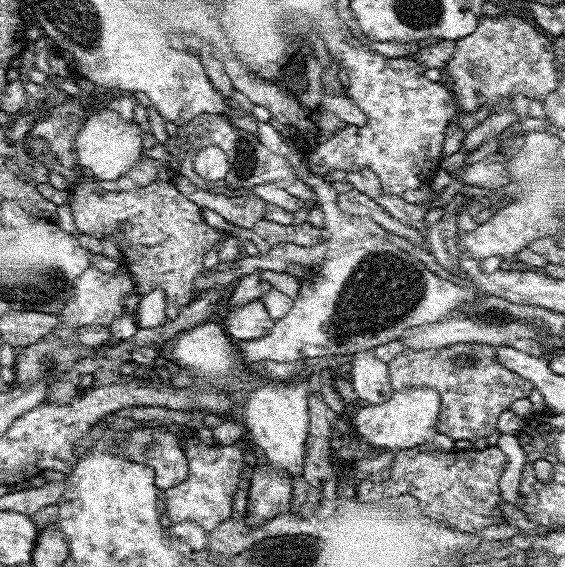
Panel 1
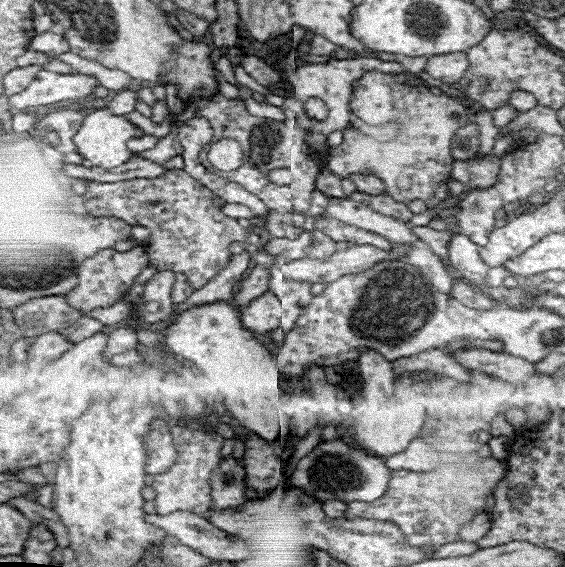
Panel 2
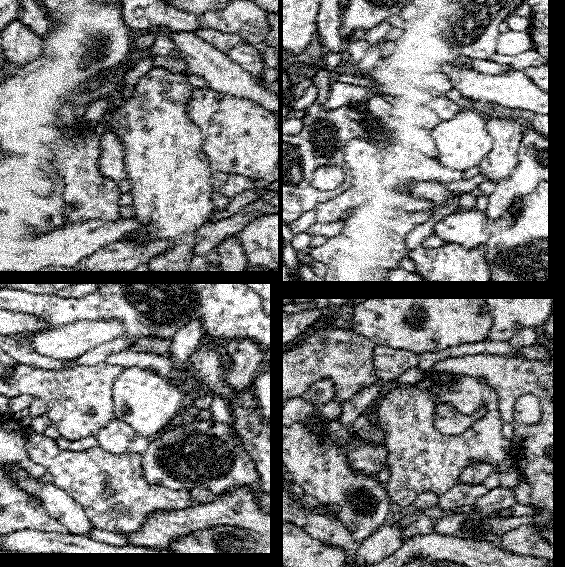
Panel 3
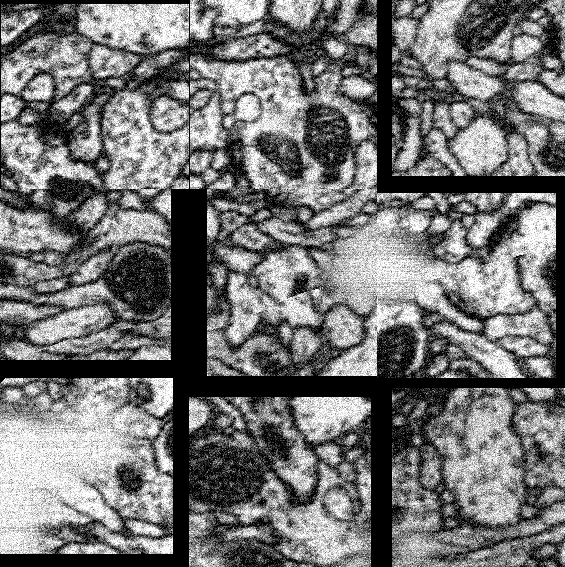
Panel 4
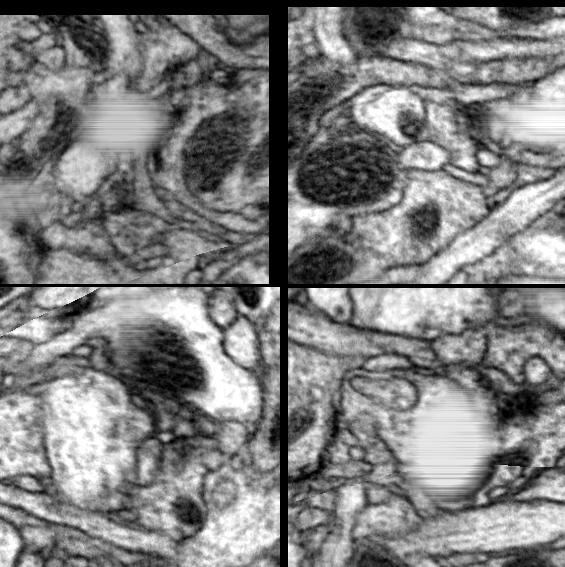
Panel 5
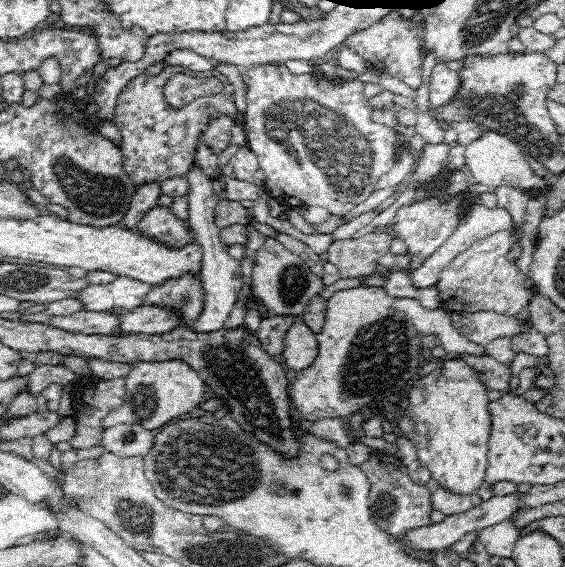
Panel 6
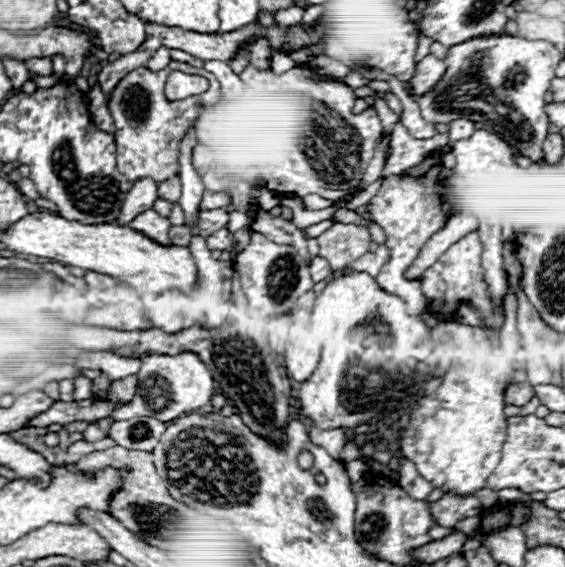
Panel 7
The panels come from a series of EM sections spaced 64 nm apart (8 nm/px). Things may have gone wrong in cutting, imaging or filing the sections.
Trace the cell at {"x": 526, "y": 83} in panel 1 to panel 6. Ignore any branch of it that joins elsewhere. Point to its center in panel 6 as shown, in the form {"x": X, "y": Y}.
{"x": 76, "y": 51}

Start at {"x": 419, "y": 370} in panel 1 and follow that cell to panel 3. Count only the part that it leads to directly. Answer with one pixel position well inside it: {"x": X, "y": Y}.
{"x": 79, "y": 401}

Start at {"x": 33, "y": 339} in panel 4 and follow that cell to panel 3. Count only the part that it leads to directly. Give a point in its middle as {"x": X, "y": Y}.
{"x": 67, "y": 343}

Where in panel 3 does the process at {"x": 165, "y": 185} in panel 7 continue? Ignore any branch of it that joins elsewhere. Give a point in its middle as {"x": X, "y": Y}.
{"x": 429, "y": 500}

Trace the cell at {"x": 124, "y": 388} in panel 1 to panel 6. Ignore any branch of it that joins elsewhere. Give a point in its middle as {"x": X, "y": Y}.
{"x": 529, "y": 448}

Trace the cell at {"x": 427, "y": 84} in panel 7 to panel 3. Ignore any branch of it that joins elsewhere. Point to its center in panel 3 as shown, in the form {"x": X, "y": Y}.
{"x": 513, "y": 92}

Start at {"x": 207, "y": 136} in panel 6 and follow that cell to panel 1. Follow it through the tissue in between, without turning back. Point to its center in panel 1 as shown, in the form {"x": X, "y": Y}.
{"x": 363, "y": 181}

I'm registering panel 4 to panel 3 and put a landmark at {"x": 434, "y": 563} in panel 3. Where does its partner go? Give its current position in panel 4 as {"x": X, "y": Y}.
{"x": 133, "y": 241}

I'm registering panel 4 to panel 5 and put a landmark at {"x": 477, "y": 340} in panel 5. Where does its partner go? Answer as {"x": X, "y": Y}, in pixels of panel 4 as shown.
{"x": 97, "y": 55}

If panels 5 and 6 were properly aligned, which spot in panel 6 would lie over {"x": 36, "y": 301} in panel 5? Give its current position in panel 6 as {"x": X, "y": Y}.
{"x": 526, "y": 303}

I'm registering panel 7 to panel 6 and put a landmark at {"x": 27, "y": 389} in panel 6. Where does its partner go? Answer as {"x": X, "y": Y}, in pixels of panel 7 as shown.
{"x": 43, "y": 383}

